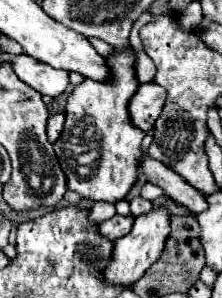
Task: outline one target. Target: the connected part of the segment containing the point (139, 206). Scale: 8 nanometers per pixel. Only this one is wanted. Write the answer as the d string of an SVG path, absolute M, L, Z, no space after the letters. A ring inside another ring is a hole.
M136 197L136 199L130 201L130 209L132 209L132 215L134 215L134 217L140 217L140 215L150 213L150 211L154 209L154 205L152 205L152 201L148 201L148 199Z

